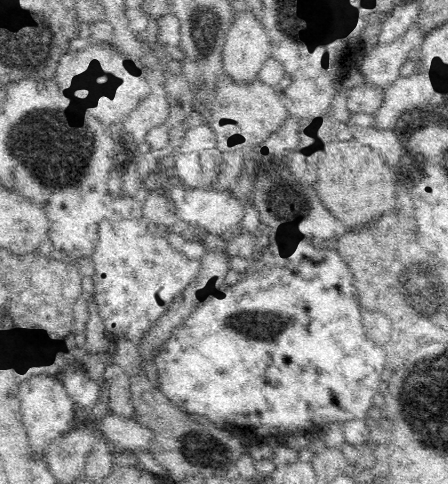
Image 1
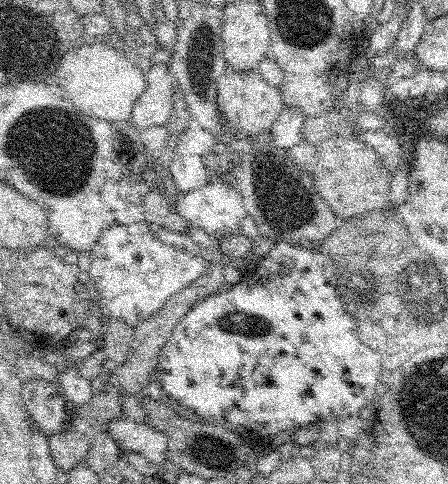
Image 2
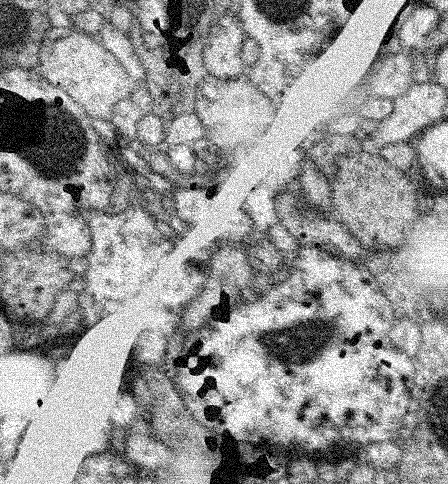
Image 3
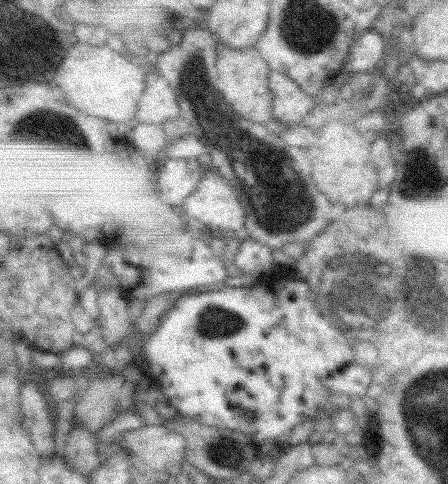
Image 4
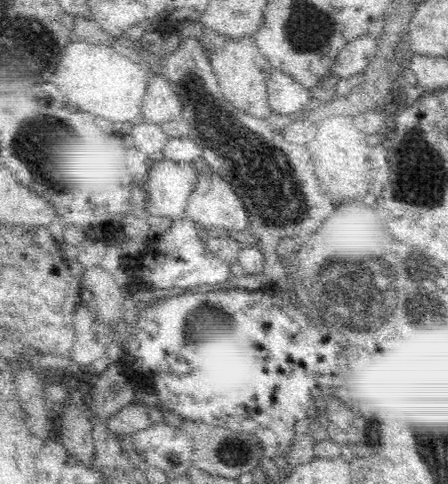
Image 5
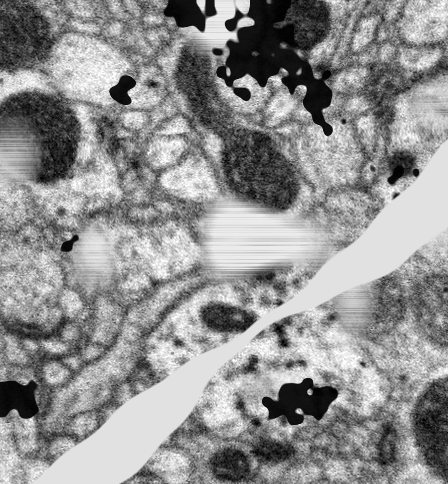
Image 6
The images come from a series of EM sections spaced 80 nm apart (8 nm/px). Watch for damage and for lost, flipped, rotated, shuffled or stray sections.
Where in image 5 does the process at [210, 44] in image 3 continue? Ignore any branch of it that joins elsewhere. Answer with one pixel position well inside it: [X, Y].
[237, 10]

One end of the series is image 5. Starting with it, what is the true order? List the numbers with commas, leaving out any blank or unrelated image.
5, 4, 6, 2, 1, 3

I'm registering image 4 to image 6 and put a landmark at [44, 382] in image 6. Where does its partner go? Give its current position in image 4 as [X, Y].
[58, 398]

